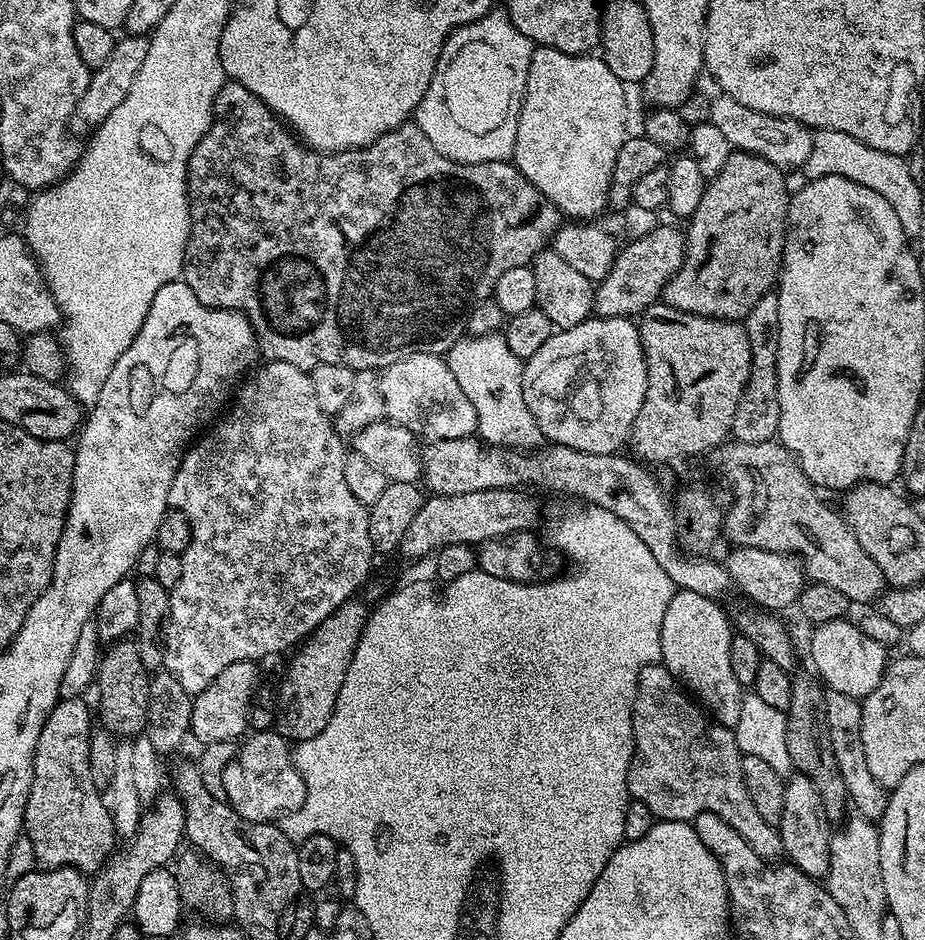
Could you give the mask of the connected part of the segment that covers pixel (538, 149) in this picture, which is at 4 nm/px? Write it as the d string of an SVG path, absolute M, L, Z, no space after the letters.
M537 47L530 58L526 90L524 91L524 105L518 118L518 134L514 142L512 160L520 173L541 192L544 199L549 200L561 214L571 218L573 221L595 221L597 219L596 215L603 208L607 209L609 207L608 184L612 180L612 171L614 170L614 162L618 158L618 150L624 145L626 139L624 127L628 124L628 108L624 105L624 91L626 91L626 85L614 76L613 71L606 66L606 62L599 55L585 54L583 56L575 56L574 54L562 54L562 50Z

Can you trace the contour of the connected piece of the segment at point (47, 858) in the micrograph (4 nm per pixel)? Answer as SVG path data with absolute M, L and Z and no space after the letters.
M62 698L54 710L50 710L42 726L42 734L38 734L22 832L33 843L36 863L41 869L76 868L85 874L95 874L108 863L108 857L117 847L118 835L107 807L103 805L101 785L97 784L96 776L90 774L90 738L93 727L94 712L88 709L84 698Z

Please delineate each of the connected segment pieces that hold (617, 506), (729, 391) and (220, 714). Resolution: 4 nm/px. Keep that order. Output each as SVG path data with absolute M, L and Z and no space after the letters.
M467 436L453 440L433 440L422 452L422 480L428 483L427 491L438 496L453 496L454 494L470 494L474 490L490 490L491 488L523 489L523 484L534 484L542 488L550 488L554 492L565 492L568 496L577 496L577 501L597 504L600 508L610 510L642 542L646 550L654 554L658 566L666 570L670 582L677 588L685 588L696 596L705 596L708 600L716 600L724 596L728 588L733 587L732 579L728 576L727 567L723 563L715 564L712 558L693 558L683 552L676 540L676 514L673 501L660 489L660 484L651 476L649 469L643 463L637 462L631 455L617 454L586 454L582 450L574 450L570 446L549 443L535 450L517 450L514 448L498 448L484 443L479 438Z
M657 302L645 309L639 317L638 327L648 381L642 410L638 410L638 418L632 423L631 455L653 466L684 460L687 456L700 456L703 452L711 453L732 436L734 410L738 410L738 398L742 398L742 390L746 390L750 378L750 338L746 338L743 323L690 314Z
M251 660L234 662L234 666L226 666L226 670L222 670L222 674L218 674L218 678L210 682L210 686L206 686L206 690L194 697L190 736L193 741L197 740L197 745L227 740L239 741L249 731L248 709L254 703L252 695L256 692L256 668L257 665Z

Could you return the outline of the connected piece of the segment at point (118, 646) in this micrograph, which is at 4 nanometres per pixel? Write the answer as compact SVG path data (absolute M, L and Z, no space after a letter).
M125 638L109 643L103 649L98 660L96 670L95 687L100 687L100 712L98 708L98 720L102 727L120 738L136 738L148 727L148 703L150 702L150 670L142 666L142 654L140 645L135 639Z

